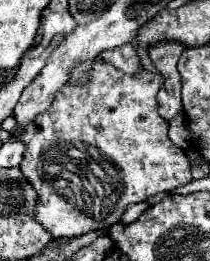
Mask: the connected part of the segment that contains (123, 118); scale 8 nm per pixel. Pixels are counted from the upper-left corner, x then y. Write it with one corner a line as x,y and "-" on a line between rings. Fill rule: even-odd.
98,60
90,68
88,82
66,84
50,108
20,132
18,140
26,146
20,170
38,194
34,220
54,238
82,236
90,230
108,228
120,220
128,204
142,202
158,192
170,192
192,180
186,152
172,144
168,138
168,122
158,114
156,94
164,84
164,76
144,66
140,70
142,74
132,76
-
88,162
104,164
104,188

